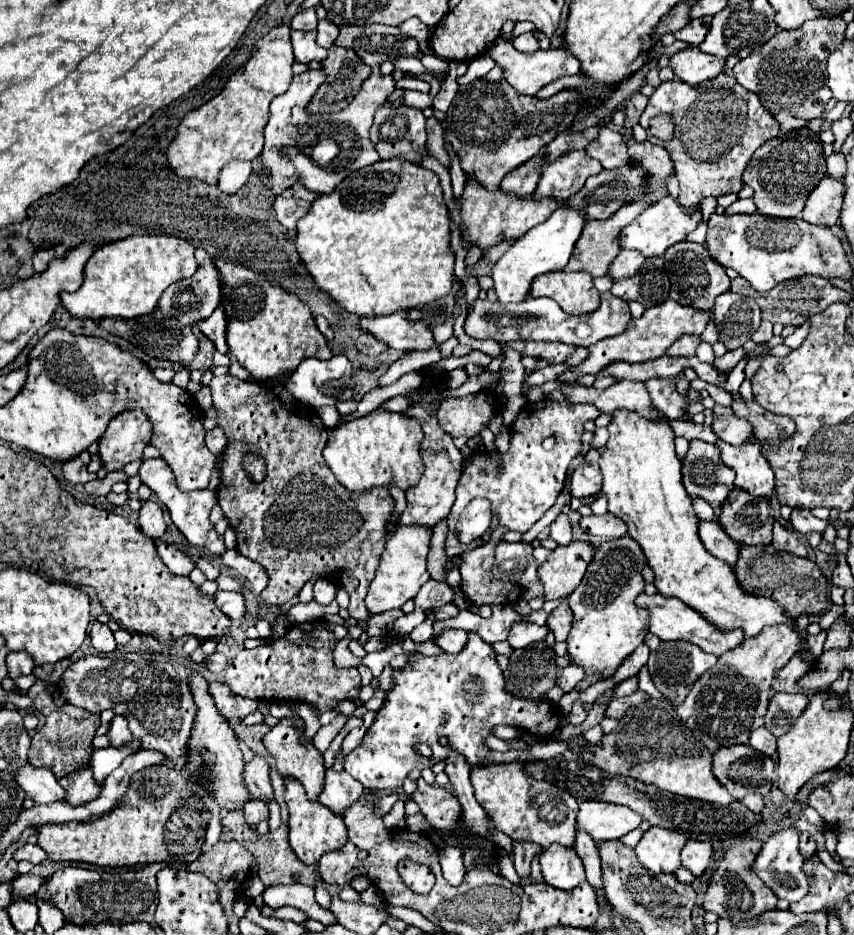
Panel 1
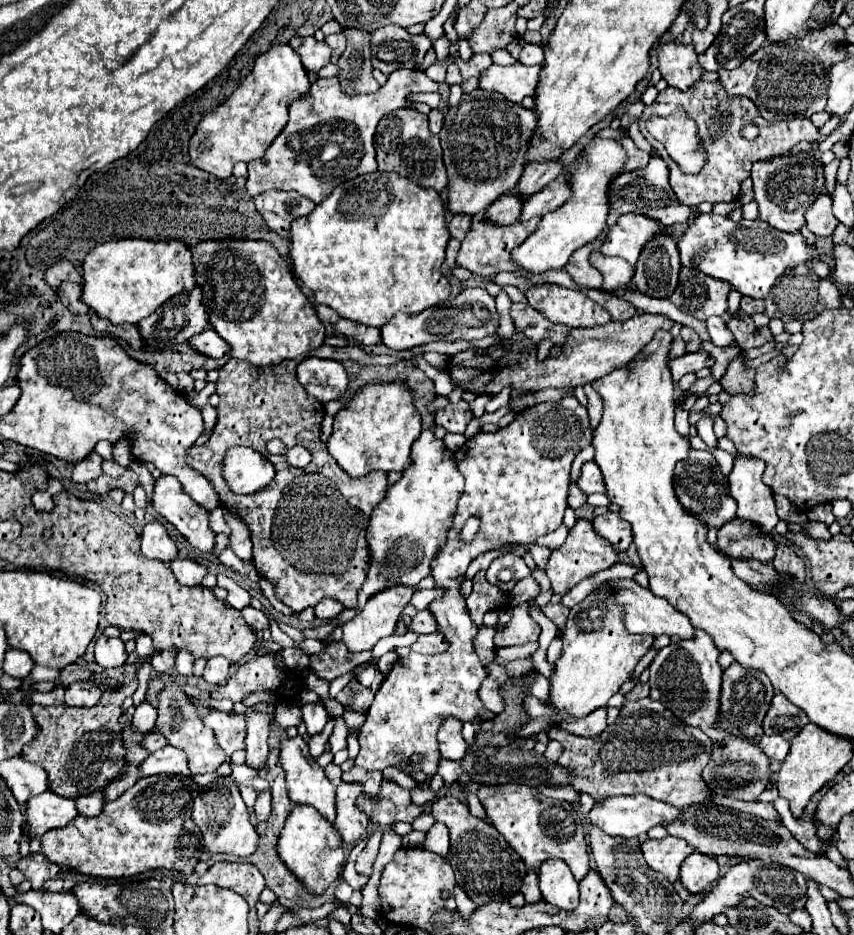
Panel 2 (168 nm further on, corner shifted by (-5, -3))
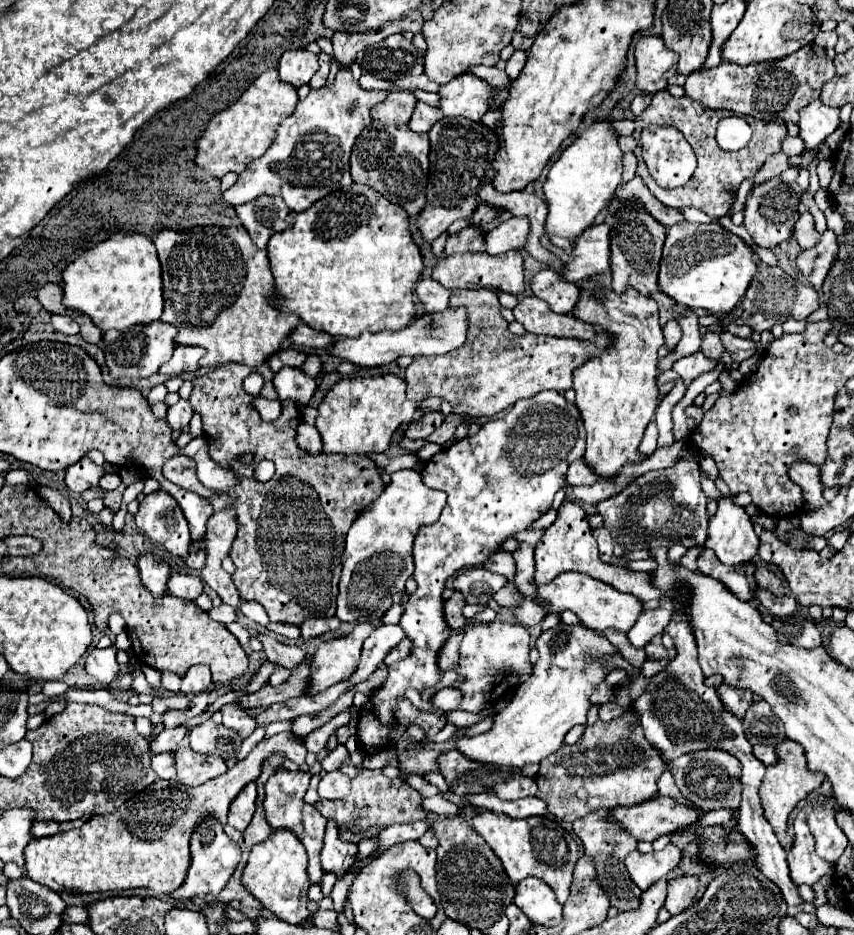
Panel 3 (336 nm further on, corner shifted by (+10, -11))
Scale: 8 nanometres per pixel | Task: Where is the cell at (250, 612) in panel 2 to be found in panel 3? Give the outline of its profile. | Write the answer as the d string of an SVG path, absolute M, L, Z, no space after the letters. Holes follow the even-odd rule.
M257 633L257 639L263 643L263 651L265 651L267 659L273 661L273 663L283 665L283 667L287 667L287 669L295 667L297 663L301 663L301 661L307 657L307 653L301 651L299 647L283 645L283 643L279 643L275 637L271 637L271 635Z

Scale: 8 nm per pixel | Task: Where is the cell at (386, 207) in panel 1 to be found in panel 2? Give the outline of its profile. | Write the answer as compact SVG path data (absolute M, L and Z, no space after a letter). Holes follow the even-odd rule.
M370 173L370 175L360 175L352 181L346 181L342 185L338 185L330 197L326 197L322 203L318 203L314 207L314 211L306 217L298 217L296 221L292 221L292 227L290 227L290 257L292 257L292 269L294 269L294 275L302 281L302 285L306 289L312 291L312 297L314 301L322 303L322 305L328 305L330 309L334 309L342 319L350 319L354 323L360 323L360 325L368 325L368 327L382 327L384 323L388 323L392 319L392 315L396 311L402 311L402 313L422 313L424 309L428 307L434 307L442 301L448 299L450 295L450 285L448 285L448 279L442 275L440 267L444 263L444 251L446 251L446 243L450 239L450 231L446 229L446 221L444 221L444 203L440 199L440 195L434 191L434 189L422 189L418 187L416 183L400 177L398 173Z

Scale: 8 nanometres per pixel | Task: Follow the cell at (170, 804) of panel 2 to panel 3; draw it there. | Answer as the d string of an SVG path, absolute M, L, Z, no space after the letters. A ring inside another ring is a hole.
M283 731L259 741L243 761L205 785L185 787L159 779L125 801L115 813L93 815L79 829L29 841L25 847L27 875L58 893L125 891L135 887L149 887L157 895L173 893L189 869L189 833L195 829L197 821L213 811L213 799L217 799L217 817L225 823L231 801L245 785L259 777L261 761L271 753L281 753L297 765L303 765L307 757L305 745L295 739L291 731ZM129 845L137 845L137 853L133 853Z

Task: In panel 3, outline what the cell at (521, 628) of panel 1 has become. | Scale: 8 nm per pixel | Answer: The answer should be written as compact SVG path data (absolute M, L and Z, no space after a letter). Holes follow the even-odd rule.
M501 621L469 625L463 631L461 667L457 671L465 677L465 683L459 685L459 689L463 691L461 709L465 709L465 711L479 711L481 707L492 704L499 695L506 695L513 690L513 687L517 687L523 681L527 681L527 677L531 675L531 663L529 663L529 631L527 631L527 627L523 627L519 623L509 625L509 623L501 623Z

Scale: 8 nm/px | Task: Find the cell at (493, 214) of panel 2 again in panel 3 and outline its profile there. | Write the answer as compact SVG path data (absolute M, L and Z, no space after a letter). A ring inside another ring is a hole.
M469 225L463 231L449 235L447 237L447 245L445 245L445 255L453 255L453 253L467 253L467 251L483 251L485 247L485 231Z

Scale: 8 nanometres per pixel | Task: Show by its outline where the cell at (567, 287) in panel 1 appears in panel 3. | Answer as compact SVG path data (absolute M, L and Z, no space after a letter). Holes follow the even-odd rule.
M523 297L513 309L515 321L519 321L527 333L555 335L555 337L575 337L575 339L593 339L595 327L573 315L559 315L549 309L539 297Z

